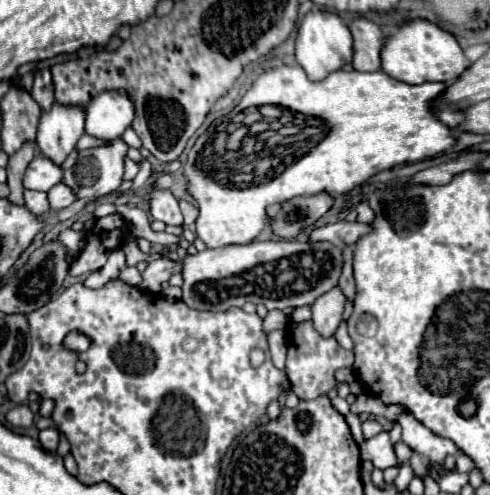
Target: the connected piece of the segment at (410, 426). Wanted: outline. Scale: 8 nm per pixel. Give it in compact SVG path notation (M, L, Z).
M403 413L397 419L403 427L403 435L401 439L417 453L421 453L423 457L427 457L429 461L437 461L441 463L447 455L455 455L459 449L451 439L443 439L433 435L423 423L419 423L411 413Z

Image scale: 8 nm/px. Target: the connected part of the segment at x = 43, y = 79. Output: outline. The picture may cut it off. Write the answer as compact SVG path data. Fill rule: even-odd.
M41 69L41 71L35 73L35 81L33 81L33 87L31 87L31 97L37 101L37 105L43 111L51 109L51 105L55 101L55 93L53 93L49 69Z

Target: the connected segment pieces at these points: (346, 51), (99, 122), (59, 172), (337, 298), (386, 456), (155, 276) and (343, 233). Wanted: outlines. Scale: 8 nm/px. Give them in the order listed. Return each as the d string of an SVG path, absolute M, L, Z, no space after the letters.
M313 9L303 17L295 39L295 59L305 69L307 77L311 77L311 81L321 81L327 77L327 73L333 73L335 69L341 69L345 63L349 63L351 49L351 31L347 25L343 25L339 15Z
M121 89L99 93L85 109L85 133L105 141L121 137L135 117L135 101Z
M37 155L25 171L23 187L35 189L35 191L49 191L53 185L61 181L63 181L63 169L55 165L51 159Z
M339 287L331 289L331 293L325 293L323 297L319 297L319 301L315 301L315 305L311 307L313 327L323 337L333 337L341 323L343 307L345 307L345 297L343 297L341 289Z
M381 431L377 433L375 437L367 439L363 445L361 445L361 457L363 461L369 459L373 461L373 465L381 471L389 469L389 467L401 467L403 463L397 459L395 451L393 451L393 445L389 441L389 433L387 431Z
M161 255L159 259L151 261L149 267L143 271L143 283L141 289L147 289L151 293L159 293L161 291L161 283L169 281L171 275L181 273L183 271L183 263L181 261L173 261L165 255Z
M337 221L337 223L327 223L323 227L315 227L309 233L309 241L331 241L333 245L345 247L357 243L357 239L369 231L369 225L365 223L347 223L347 221Z

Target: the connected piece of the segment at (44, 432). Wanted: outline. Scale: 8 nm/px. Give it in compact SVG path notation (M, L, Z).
M41 429L39 431L39 443L43 445L43 449L47 451L57 451L59 445L59 431L57 429Z

